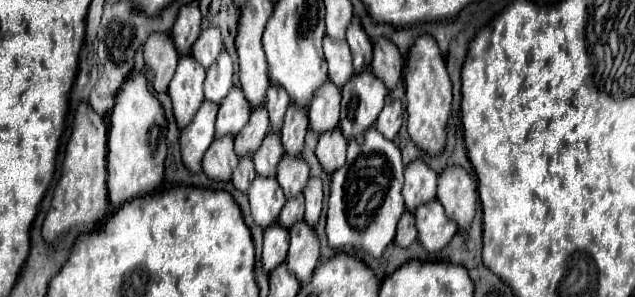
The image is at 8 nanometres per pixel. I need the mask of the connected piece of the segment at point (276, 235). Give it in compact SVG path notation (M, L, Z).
M274 224L274 228L264 230L264 250L262 250L262 268L264 272L272 272L276 266L280 266L286 260L290 246L288 230L280 224Z

